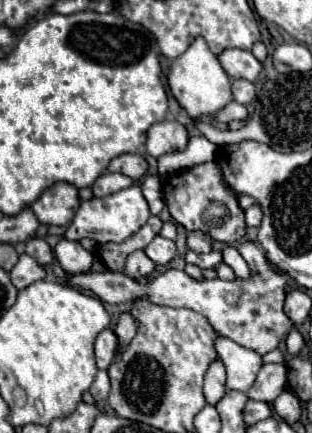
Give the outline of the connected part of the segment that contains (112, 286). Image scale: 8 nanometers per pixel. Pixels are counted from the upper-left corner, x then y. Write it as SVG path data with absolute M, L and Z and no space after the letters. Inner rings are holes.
M244 242L238 248L238 252L242 254L242 258L250 266L250 278L248 280L244 280L244 278L192 280L186 272L170 268L164 274L150 278L146 282L132 280L124 272L90 270L90 272L82 272L82 274L66 274L66 284L90 290L102 302L108 302L108 304L120 304L120 302L130 302L130 300L138 300L138 298L148 298L154 304L162 304L162 306L190 308L190 310L206 316L210 326L220 336L226 336L244 348L256 350L256 354L262 356L262 354L278 348L280 340L284 340L294 326L292 320L282 310L290 278L276 272L272 268L272 264L268 264L268 258L264 256L264 252L254 242Z

